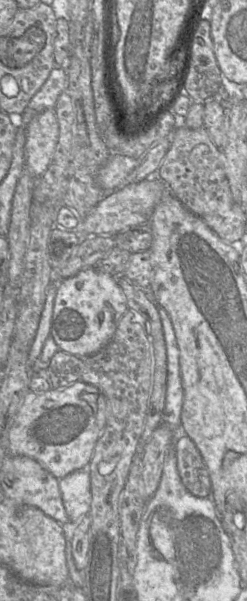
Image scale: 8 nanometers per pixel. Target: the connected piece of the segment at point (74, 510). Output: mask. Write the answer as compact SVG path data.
M80 469L59 479L63 505L72 525L78 524L89 514L91 505L90 474Z

